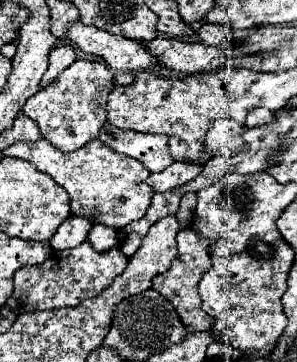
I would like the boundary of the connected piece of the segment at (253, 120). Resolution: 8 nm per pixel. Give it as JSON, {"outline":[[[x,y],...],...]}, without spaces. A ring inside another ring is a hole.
{"outline":[[[259,108],[259,110],[253,110],[251,114],[247,114],[247,120],[245,120],[245,126],[247,128],[259,128],[259,126],[269,126],[269,124],[275,124],[275,114],[265,110],[265,108]]]}

